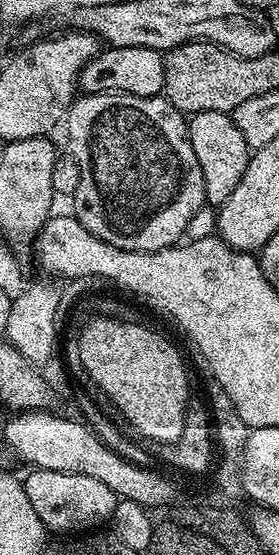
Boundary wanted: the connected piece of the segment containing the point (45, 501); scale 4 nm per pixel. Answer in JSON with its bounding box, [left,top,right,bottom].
[22,470,118,533]

